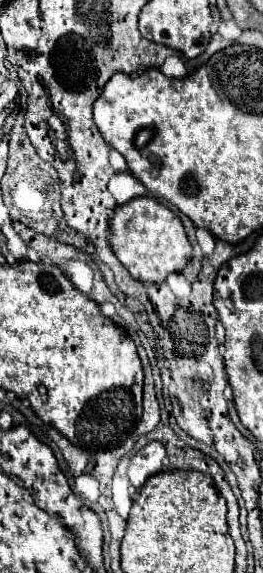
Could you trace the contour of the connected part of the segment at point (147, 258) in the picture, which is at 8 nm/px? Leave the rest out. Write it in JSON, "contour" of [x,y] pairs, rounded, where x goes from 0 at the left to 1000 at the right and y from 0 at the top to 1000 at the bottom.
{"contour":[[[529,342],[468,360],[445,360],[414,398],[437,447],[490,478],[544,496],[612,496],[643,478],[688,475],[726,454],[734,433],[703,412],[681,377],[574,342]]]}

